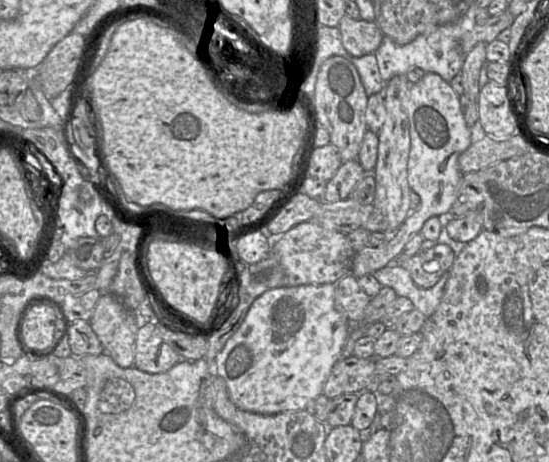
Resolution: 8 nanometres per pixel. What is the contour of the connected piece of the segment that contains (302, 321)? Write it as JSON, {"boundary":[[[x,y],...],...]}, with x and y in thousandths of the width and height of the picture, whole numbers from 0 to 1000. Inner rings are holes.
{"boundary":[[[561,615],[497,623],[479,634],[459,656],[444,695],[434,714],[415,734],[408,753],[393,771],[390,781],[390,805],[410,823],[421,868],[434,883],[444,890],[481,898],[497,898],[514,892],[556,887],[566,868],[588,853],[590,833],[603,807],[607,792],[619,777],[621,762],[630,745],[638,714],[639,699],[612,665],[608,615]]]}

